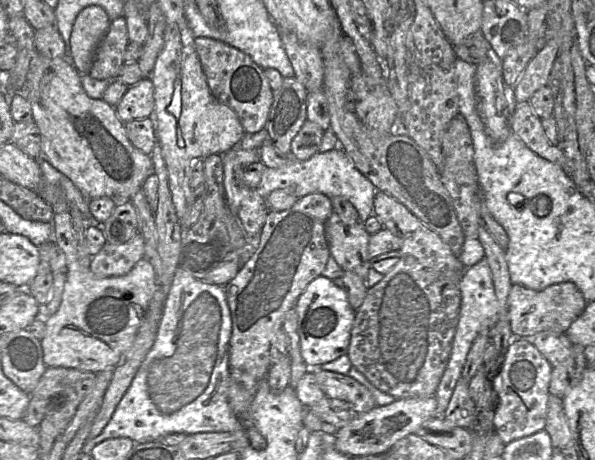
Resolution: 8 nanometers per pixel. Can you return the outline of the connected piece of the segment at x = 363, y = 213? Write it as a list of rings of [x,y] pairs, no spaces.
[[[343,149],[327,152],[317,152],[308,160],[300,161],[290,156],[287,166],[274,169],[266,167],[256,191],[264,198],[276,189],[288,189],[291,184],[297,187],[292,194],[298,198],[312,193],[322,193],[328,197],[340,196],[349,200],[364,223],[374,214],[374,198],[379,191],[353,164],[351,158]]]

